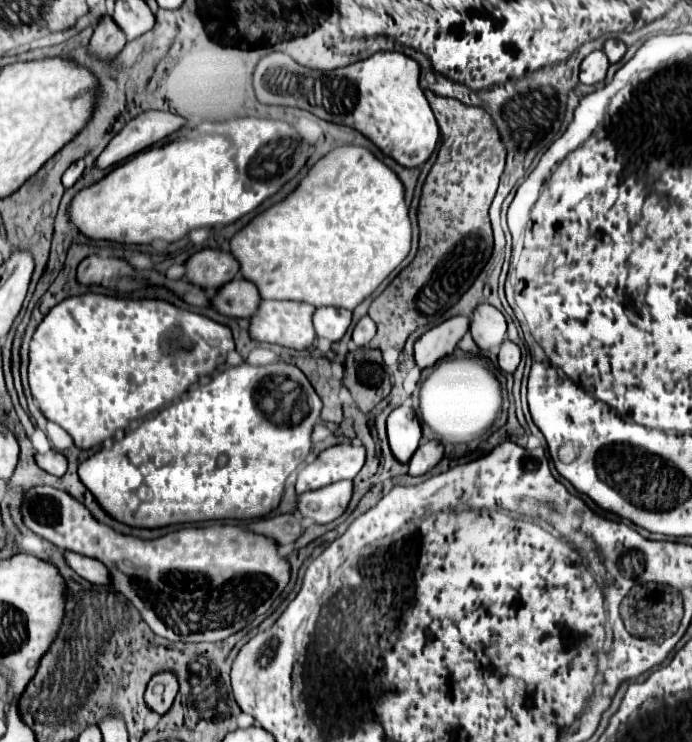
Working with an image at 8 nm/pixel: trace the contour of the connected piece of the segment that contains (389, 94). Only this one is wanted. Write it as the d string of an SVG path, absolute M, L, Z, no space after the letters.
M394 51L374 53L372 57L368 57L364 61L358 61L354 65L334 69L334 71L312 71L312 69L300 67L284 53L270 53L264 59L260 59L260 63L254 71L254 89L256 89L256 97L260 103L306 109L326 121L354 127L362 135L366 135L384 155L392 157L402 167L424 165L430 159L430 155L434 153L436 143L440 139L440 129L438 129L436 117L434 117L418 81L420 81L418 63L410 57L406 57L402 53L394 53Z

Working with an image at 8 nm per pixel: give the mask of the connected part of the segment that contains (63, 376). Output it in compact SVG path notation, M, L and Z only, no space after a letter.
M84 293L54 305L36 327L30 341L30 389L42 415L68 431L78 447L90 449L112 437L116 429L126 429L132 421L180 397L202 375L210 375L222 365L232 349L234 339L226 325L178 309L170 301Z

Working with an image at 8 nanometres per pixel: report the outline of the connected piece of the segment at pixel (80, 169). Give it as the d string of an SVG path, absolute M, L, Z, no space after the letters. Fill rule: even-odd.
M78 159L78 161L74 161L74 163L64 171L64 175L62 175L62 185L64 185L66 189L72 187L72 185L80 179L82 173L84 173L84 161Z

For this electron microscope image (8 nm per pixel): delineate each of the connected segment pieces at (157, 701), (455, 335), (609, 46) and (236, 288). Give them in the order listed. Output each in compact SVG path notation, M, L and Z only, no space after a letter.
M160 671L156 673L146 689L146 705L156 711L158 715L164 715L178 693L178 677L174 671Z
M456 315L444 321L442 325L430 329L428 333L424 333L414 343L416 363L424 369L424 367L432 367L438 359L450 355L456 349L458 341L468 331L468 327L470 327L470 319L464 315Z
M608 39L608 41L604 43L602 51L606 53L606 57L608 57L610 63L616 63L616 61L620 61L622 55L626 53L626 45L624 45L622 41L618 41L618 39Z
M240 277L240 279L232 279L232 283L226 283L226 287L218 289L216 295L212 297L212 305L228 317L246 317L250 319L258 307L260 307L260 293L258 287Z

